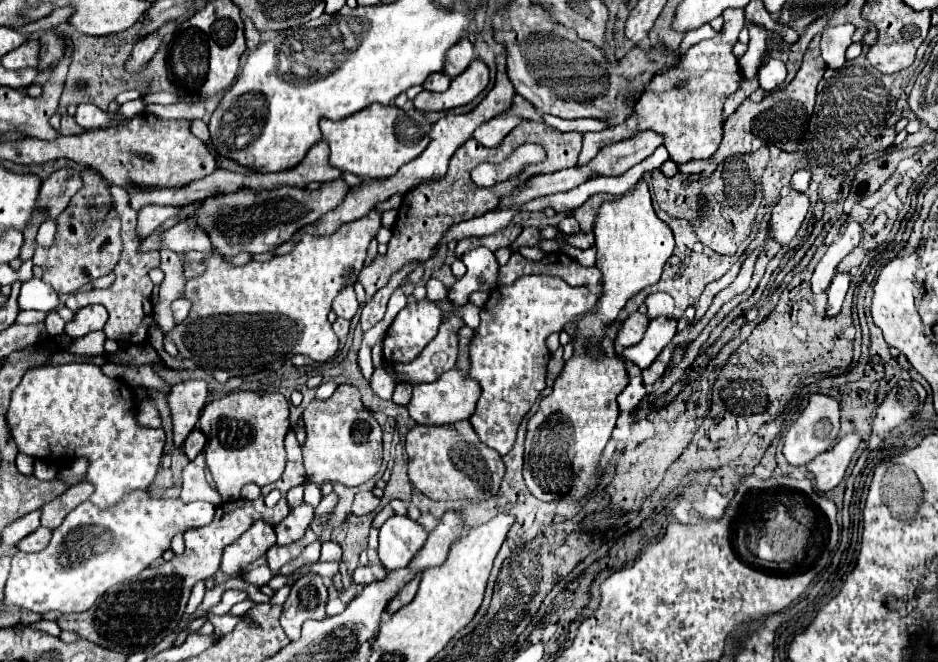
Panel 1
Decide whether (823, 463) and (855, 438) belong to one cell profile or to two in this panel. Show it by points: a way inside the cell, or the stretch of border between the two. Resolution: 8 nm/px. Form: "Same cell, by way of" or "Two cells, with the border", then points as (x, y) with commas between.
Same cell, by way of (839, 455)

